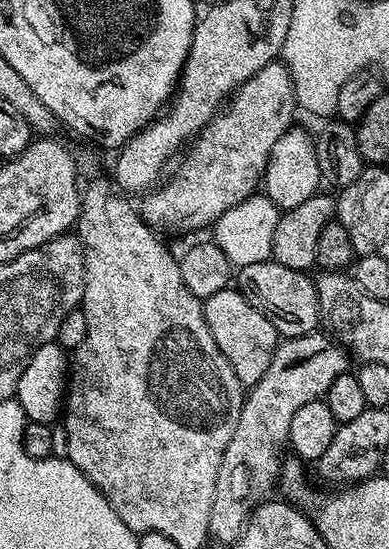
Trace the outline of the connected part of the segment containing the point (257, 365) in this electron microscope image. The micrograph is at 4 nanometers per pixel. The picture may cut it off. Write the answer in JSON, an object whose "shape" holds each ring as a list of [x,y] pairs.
{"shape":[[[233,287],[216,291],[210,297],[204,298],[203,308],[205,322],[211,331],[211,339],[215,339],[219,351],[223,351],[223,359],[231,363],[235,379],[239,379],[243,387],[252,387],[255,383],[259,383],[267,367],[271,367],[271,359],[279,344],[279,334],[275,331],[275,327],[271,327],[271,319],[255,311],[255,307],[251,307],[251,303],[247,303],[244,295]]]}

